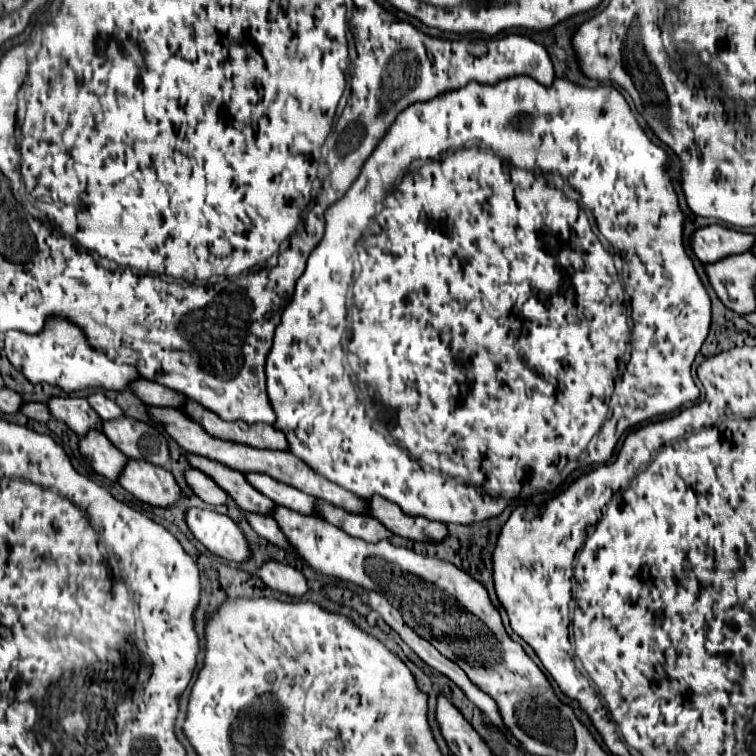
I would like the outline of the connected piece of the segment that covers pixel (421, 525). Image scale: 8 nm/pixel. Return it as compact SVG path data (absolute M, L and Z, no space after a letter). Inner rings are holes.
M373 497L367 501L367 513L369 517L381 521L391 533L413 539L413 541L441 541L447 535L447 529L443 523L429 521L425 517L411 517L405 515L399 505L383 499Z

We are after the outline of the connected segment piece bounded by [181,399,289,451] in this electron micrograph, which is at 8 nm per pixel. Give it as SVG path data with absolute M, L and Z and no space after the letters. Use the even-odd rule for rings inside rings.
M185 399L181 405L181 411L197 421L211 437L233 441L241 445L251 445L255 449L273 449L273 451L289 451L287 439L283 431L271 427L271 425L243 425L243 421L221 421L215 413L209 409L199 407L195 401Z

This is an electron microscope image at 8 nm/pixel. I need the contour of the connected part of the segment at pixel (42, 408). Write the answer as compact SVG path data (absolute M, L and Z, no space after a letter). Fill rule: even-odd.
M23 403L21 405L21 413L29 419L35 419L35 421L41 421L41 423L47 423L51 419L49 415L49 409L45 403Z

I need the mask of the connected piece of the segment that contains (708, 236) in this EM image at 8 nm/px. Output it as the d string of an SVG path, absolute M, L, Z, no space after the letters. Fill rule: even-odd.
M723 225L701 227L691 235L691 249L701 263L715 263L723 257L749 251L755 235L739 233Z

